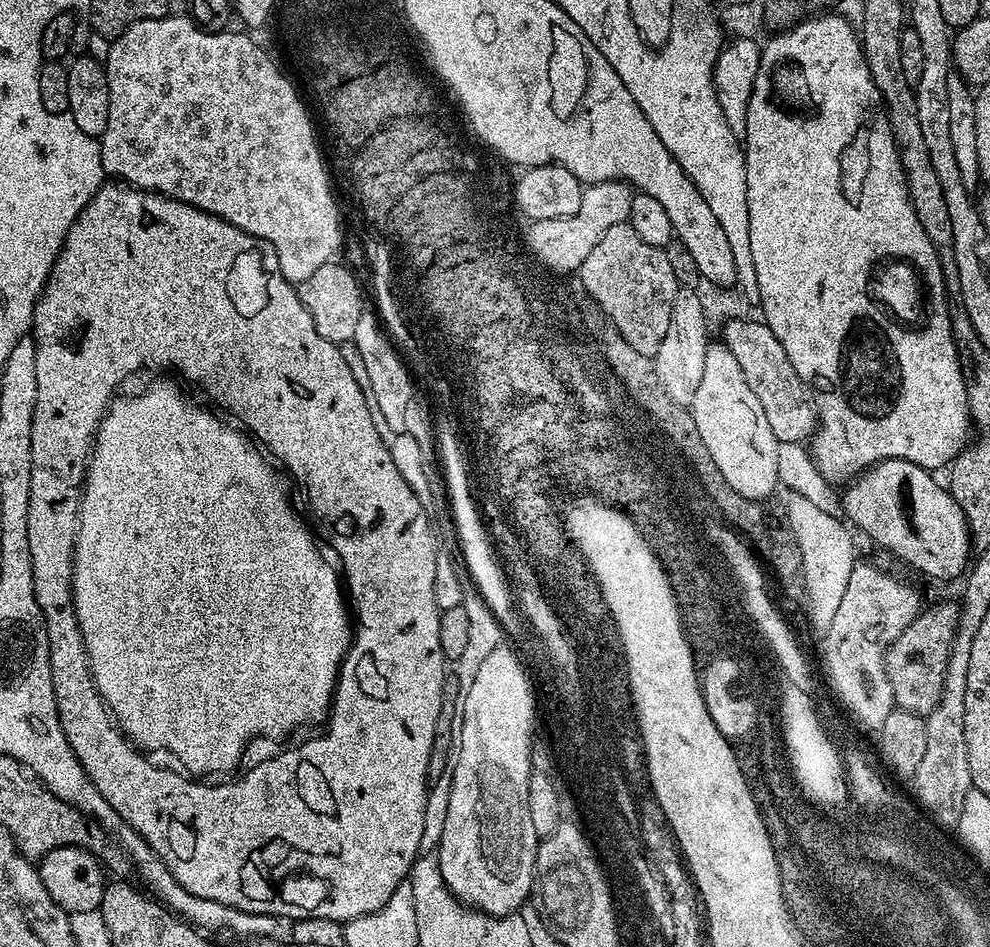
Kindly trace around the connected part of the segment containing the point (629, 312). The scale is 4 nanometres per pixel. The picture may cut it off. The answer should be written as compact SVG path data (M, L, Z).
M615 224L598 238L598 246L594 246L584 266L584 280L597 299L616 316L616 321L626 328L628 340L640 352L653 352L667 328L667 301L676 282L665 249L642 242L631 224Z

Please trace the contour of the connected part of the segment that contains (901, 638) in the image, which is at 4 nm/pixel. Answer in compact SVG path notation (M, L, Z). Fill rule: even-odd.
M936 604L933 608L925 607L919 616L898 634L898 638L890 646L890 650L884 654L884 665L890 686L894 686L894 698L897 708L913 712L922 717L927 717L929 712L938 706L938 700L942 698L942 682L946 678L946 666L948 665L948 655L952 649L952 639L956 637L956 624L960 621L961 605L956 604Z

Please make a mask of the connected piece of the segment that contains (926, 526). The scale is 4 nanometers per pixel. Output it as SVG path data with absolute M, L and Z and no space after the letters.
M905 460L873 464L845 487L843 515L874 543L889 548L930 579L952 580L963 577L969 567L974 552L972 536L958 502L931 475L935 476L925 465Z

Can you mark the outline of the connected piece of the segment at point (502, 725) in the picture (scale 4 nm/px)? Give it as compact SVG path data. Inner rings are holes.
M507 646L498 647L482 666L478 666L470 694L466 695L459 748L450 771L452 781L446 824L438 847L440 873L449 892L461 904L497 918L519 913L531 897L528 895L534 892L538 837L530 820L527 796L533 773L532 727L535 724L536 700L532 697L532 684L519 658Z

